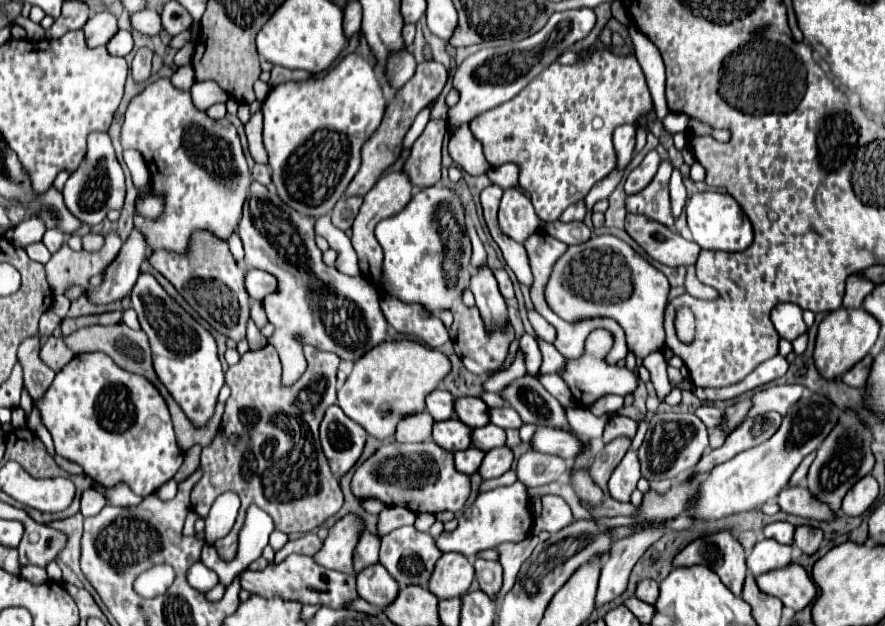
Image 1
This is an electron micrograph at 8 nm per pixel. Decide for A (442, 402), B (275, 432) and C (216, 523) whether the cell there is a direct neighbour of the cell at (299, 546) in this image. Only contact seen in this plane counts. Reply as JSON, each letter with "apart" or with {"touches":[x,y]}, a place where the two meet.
{"A":"apart","B":{"touches":[306,532]},"C":"apart"}

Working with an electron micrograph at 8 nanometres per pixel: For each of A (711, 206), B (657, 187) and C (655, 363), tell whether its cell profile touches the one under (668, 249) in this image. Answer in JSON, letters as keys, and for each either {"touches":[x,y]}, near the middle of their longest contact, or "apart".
{"A":{"touches":[696,243]},"B":{"touches":[640,213]},"C":"apart"}

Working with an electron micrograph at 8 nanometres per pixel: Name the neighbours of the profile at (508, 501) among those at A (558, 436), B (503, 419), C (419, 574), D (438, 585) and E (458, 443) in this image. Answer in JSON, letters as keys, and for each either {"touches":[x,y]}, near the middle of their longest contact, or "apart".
{"A":"apart","B":"apart","C":{"touches":[437,546]},"D":{"touches":[458,553]},"E":"apart"}

